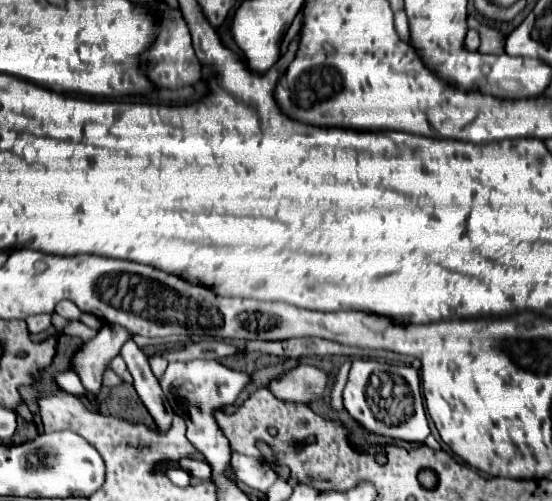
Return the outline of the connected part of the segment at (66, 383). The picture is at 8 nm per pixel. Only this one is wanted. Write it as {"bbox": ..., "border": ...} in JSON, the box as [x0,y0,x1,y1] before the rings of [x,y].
{"bbox":[56,372,84,396],"border":[[[62,372],[62,374],[56,374],[56,382],[58,386],[68,392],[68,394],[74,394],[74,396],[84,396],[84,386],[80,382],[80,378],[76,376],[76,372]]]}

